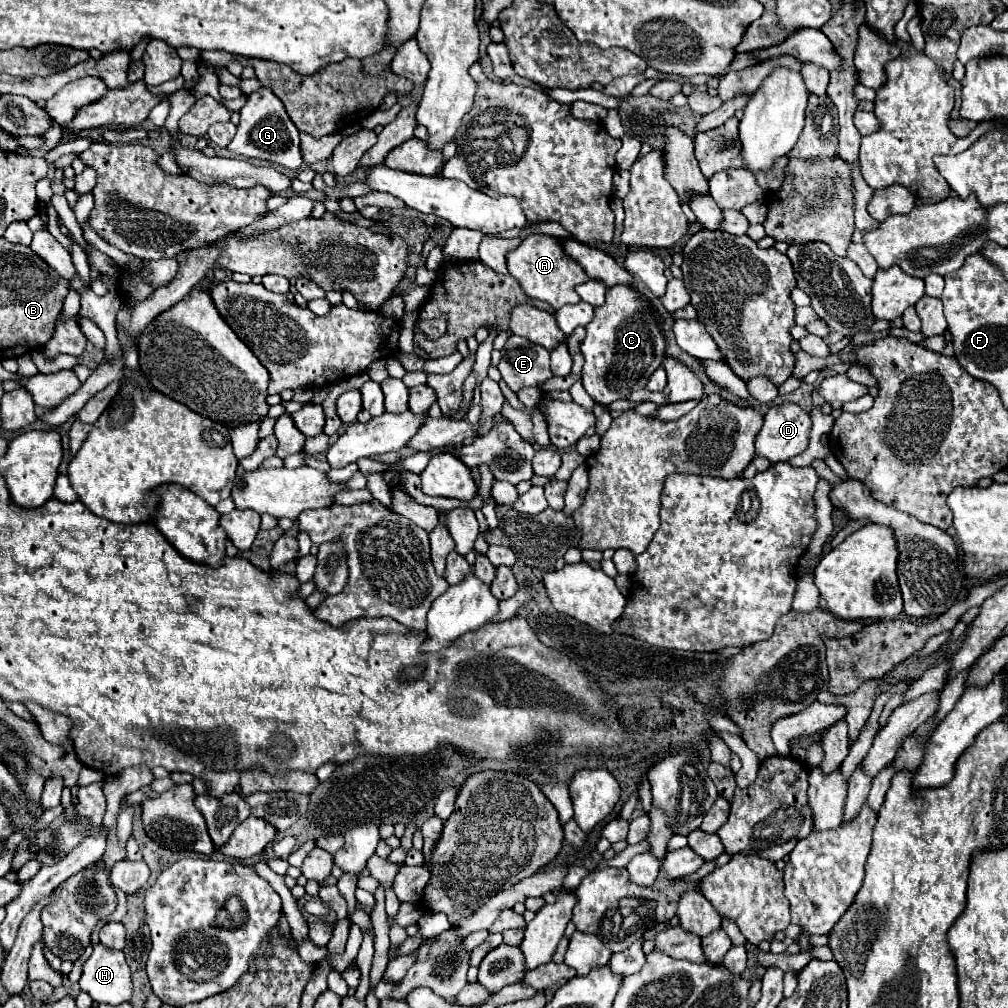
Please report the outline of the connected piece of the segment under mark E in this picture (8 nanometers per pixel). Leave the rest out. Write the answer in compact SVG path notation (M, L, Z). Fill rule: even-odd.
M511 335L501 353L501 377L515 393L523 387L541 387L547 379L553 377L549 369L549 351L537 343L527 341L525 337Z

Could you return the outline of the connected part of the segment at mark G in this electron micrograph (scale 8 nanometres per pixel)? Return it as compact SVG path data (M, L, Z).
M259 87L255 93L247 97L245 107L241 109L241 123L227 149L235 155L257 157L257 159L277 163L285 169L301 169L303 165L303 155L299 149L299 131L289 121L279 97L267 87Z

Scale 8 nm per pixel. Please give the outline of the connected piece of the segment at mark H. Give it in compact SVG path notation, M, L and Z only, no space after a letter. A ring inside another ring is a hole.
M101 943L95 945L91 957L83 965L79 985L97 1003L119 1005L123 1001L129 1001L133 985L123 951L113 951Z

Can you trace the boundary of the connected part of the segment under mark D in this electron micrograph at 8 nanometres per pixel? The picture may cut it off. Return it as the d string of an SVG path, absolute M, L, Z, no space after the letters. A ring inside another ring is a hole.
M795 403L773 405L755 437L755 449L757 455L767 457L771 463L787 461L807 449L809 435L811 417L807 411Z

